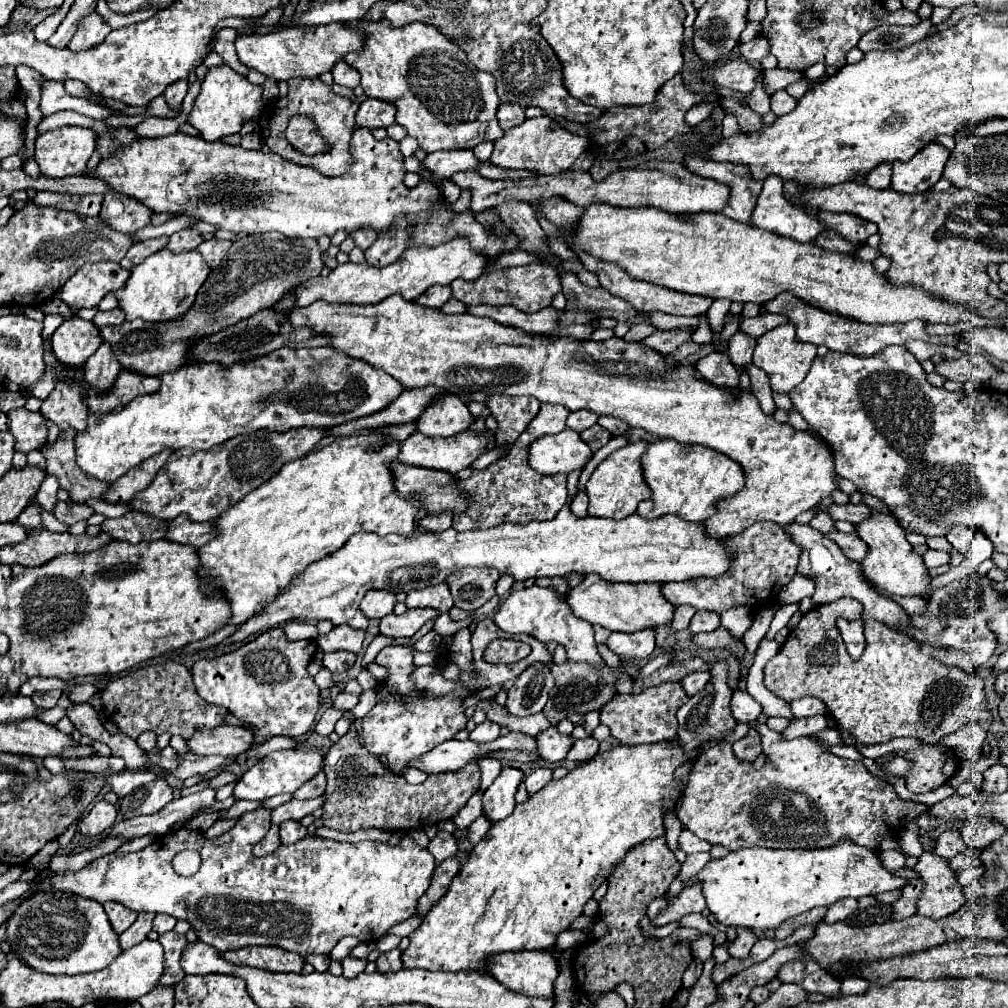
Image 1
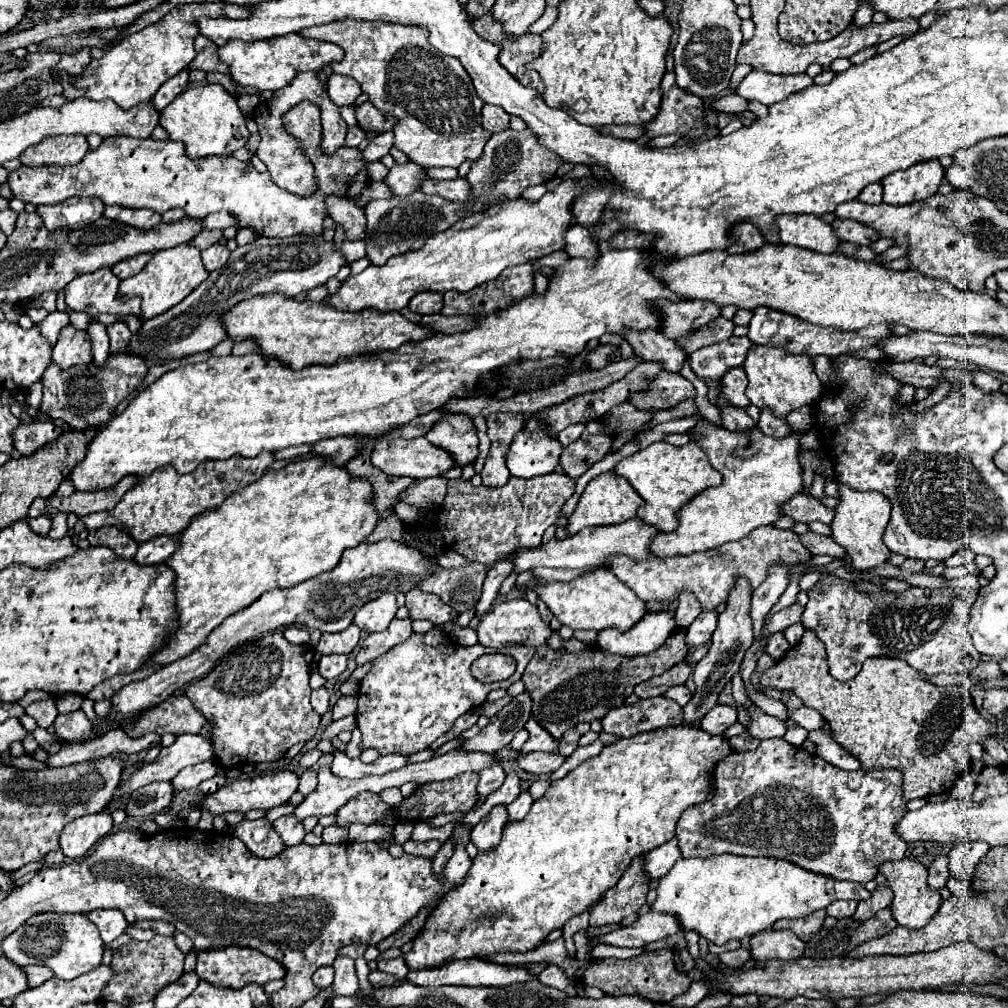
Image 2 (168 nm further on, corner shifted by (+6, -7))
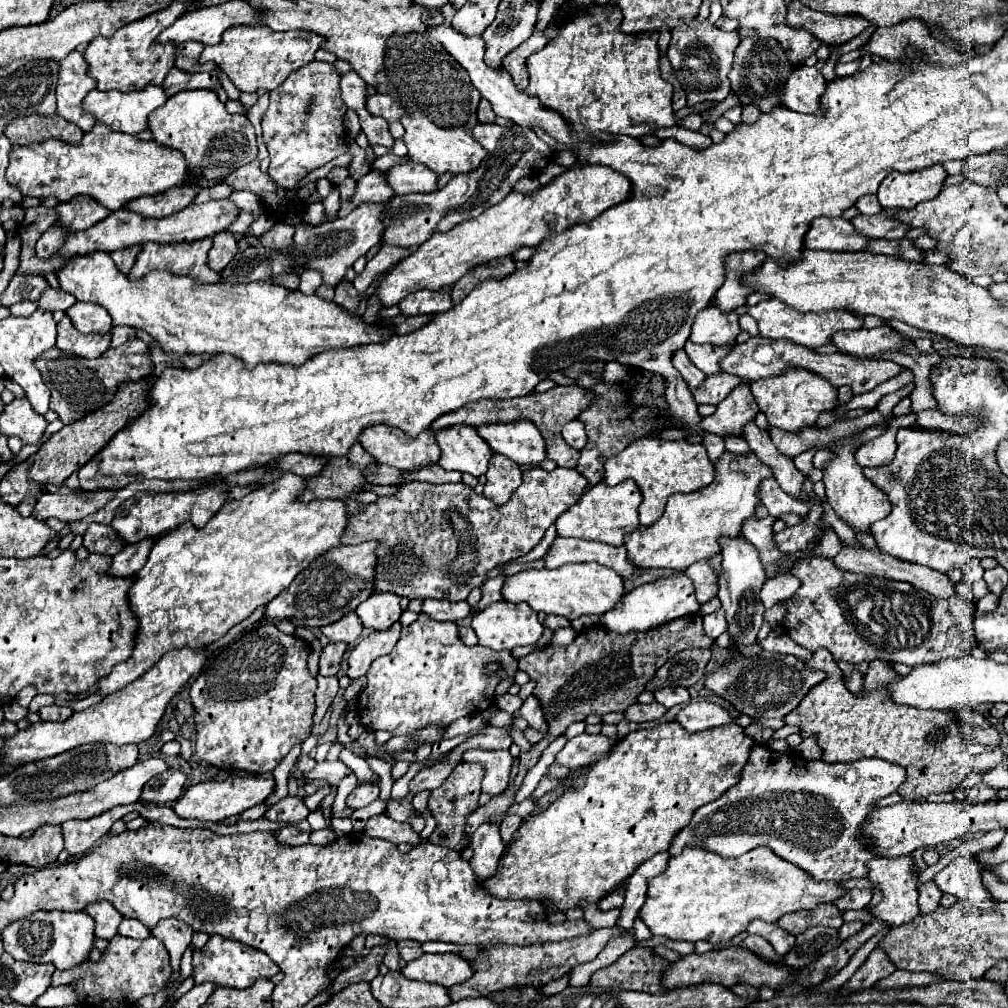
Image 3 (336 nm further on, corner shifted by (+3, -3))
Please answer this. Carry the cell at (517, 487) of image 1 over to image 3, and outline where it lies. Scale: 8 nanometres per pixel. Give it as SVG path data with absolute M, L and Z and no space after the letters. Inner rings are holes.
M534 468L522 476L522 484L516 490L516 496L504 506L496 506L486 500L482 494L476 494L470 486L458 484L424 484L412 482L400 486L394 496L378 498L372 504L362 504L356 512L350 514L348 526L342 534L342 544L376 540L376 574L374 574L374 592L392 592L406 598L446 598L452 602L466 600L472 588L482 586L486 574L510 560L526 556L542 538L548 526L580 500L588 482L576 470L554 468L552 472Z

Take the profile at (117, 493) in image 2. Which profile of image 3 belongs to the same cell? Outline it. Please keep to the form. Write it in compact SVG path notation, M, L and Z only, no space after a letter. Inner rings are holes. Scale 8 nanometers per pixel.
M70 492L70 494L42 494L34 508L32 516L36 520L58 518L62 522L76 522L88 514L98 512L116 492Z

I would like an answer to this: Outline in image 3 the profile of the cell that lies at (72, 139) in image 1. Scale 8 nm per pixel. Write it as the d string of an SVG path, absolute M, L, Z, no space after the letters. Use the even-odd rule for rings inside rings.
M30 114L24 118L12 120L4 128L4 134L14 144L30 144L30 142L42 142L48 138L60 138L64 142L78 142L84 132L74 124L64 120L62 116L42 116L42 114Z

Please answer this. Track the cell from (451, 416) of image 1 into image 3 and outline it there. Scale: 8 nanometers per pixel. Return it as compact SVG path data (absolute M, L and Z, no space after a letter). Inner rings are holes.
M452 426L446 430L436 432L438 446L442 450L442 456L438 460L438 466L444 470L458 470L468 472L476 478L484 476L492 458L492 448L476 436L474 426Z

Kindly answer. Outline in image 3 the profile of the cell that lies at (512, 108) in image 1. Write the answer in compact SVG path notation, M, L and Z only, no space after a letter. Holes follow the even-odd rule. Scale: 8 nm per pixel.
M480 100L480 104L478 104L478 122L494 122L494 112L492 112L492 106L488 104L488 100Z

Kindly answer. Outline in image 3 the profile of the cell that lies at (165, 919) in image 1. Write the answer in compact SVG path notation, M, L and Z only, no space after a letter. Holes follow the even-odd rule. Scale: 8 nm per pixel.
M122 920L118 926L118 934L128 938L144 938L150 936L150 930L144 928L144 924L140 924L138 920Z

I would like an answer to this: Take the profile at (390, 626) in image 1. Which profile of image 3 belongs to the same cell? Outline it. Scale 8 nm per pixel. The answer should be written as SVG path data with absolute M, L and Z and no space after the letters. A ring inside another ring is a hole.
M396 622L396 624L392 624L392 628L388 628L384 632L372 632L370 636L362 638L348 656L348 676L360 678L362 674L368 672L370 664L378 656L390 654L392 648L396 646L396 642L400 640L400 630L402 630L402 626Z

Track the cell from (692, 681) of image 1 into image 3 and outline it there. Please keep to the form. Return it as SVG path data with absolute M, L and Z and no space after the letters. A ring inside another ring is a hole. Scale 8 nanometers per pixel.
M664 688L664 690L656 690L654 698L656 698L656 702L660 702L666 708L690 702L690 696L688 696L686 688Z

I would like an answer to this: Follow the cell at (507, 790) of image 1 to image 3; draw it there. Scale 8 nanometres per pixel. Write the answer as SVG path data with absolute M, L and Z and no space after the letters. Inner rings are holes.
M484 822L472 834L470 848L474 850L474 856L470 858L470 868L474 870L476 878L480 882L484 882L486 878L492 878L498 870L498 860L504 852L504 842L500 840L498 826Z

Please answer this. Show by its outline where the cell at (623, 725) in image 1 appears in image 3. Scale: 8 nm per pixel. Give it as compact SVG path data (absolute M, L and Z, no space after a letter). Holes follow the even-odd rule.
M652 702L652 704L632 704L626 712L626 718L628 720L634 720L634 722L652 722L652 720L658 720L666 714L666 708L658 702Z

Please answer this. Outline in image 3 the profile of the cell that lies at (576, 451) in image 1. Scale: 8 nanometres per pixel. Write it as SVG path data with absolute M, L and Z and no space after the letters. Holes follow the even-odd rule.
M530 420L480 424L476 430L494 452L508 456L516 464L546 460L544 438Z

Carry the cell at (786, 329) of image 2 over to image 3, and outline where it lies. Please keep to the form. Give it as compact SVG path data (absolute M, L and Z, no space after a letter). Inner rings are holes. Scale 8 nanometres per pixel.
M768 298L764 302L758 302L756 306L748 306L748 314L758 322L760 334L770 340L794 340L796 344L802 344L806 348L818 348L830 342L832 332L838 330L858 330L862 328L862 317L852 316L846 310L826 310L826 312L800 312L796 308L786 306L778 298Z

